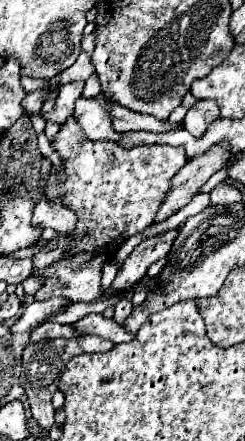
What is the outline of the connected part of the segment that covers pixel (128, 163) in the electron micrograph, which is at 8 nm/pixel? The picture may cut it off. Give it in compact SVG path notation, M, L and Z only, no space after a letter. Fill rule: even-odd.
M73 118L61 126L53 148L63 160L65 176L55 176L55 170L51 170L47 198L59 196L63 204L77 214L77 228L71 234L73 244L69 252L53 266L35 272L35 276L45 276L45 284L37 290L35 298L47 300L61 296L77 302L93 302L103 294L99 282L101 266L115 256L129 236L135 236L153 224L155 212L169 190L169 180L189 158L183 148L173 146L139 144L137 148L121 148L115 142L89 140Z

